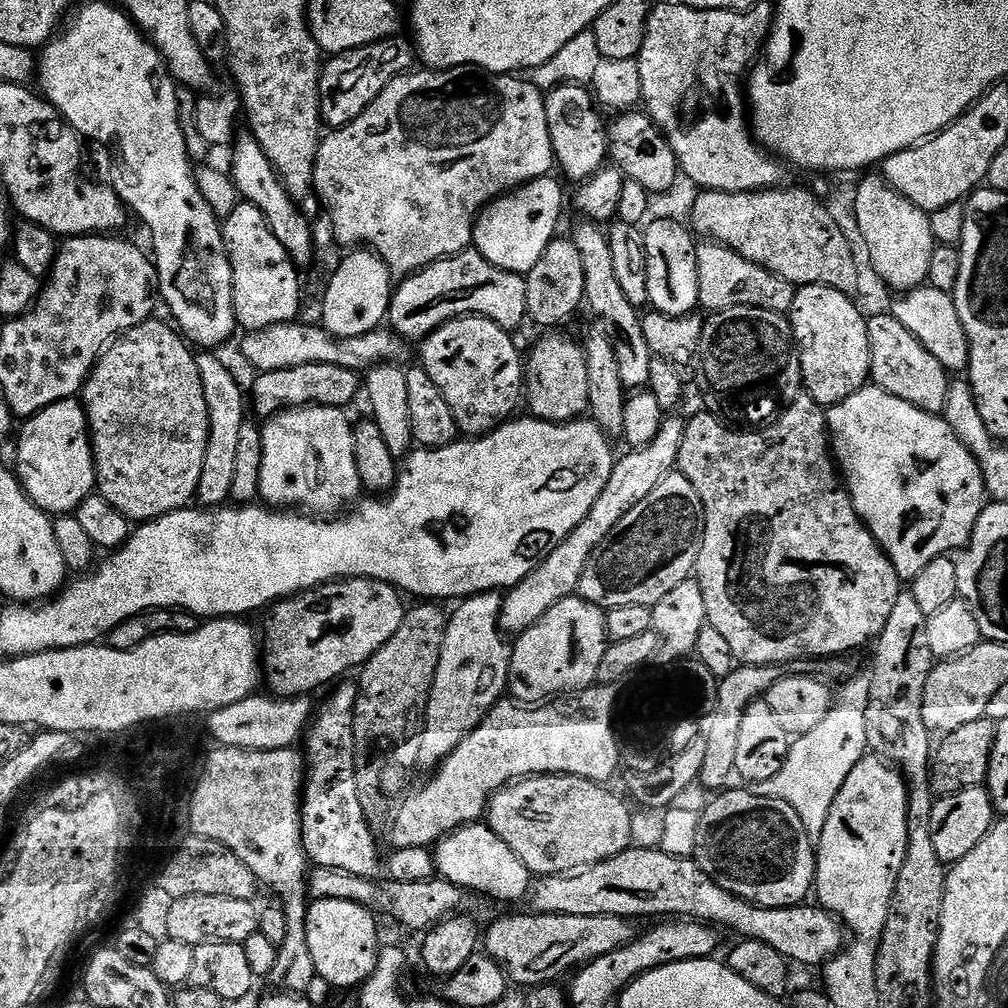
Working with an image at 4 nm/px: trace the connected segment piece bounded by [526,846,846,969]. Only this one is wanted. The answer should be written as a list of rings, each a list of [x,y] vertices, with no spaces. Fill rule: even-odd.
[[[630,846],[622,854],[618,854],[609,860],[598,862],[594,866],[585,868],[579,872],[574,872],[566,876],[541,876],[533,879],[531,888],[528,889],[526,903],[529,904],[533,913],[545,912],[546,914],[614,914],[615,916],[627,916],[629,918],[641,918],[640,916],[660,916],[656,918],[687,918],[692,922],[707,922],[709,925],[717,926],[721,924],[724,928],[729,928],[732,932],[737,932],[737,937],[746,940],[757,940],[758,942],[766,942],[766,946],[774,946],[774,950],[778,950],[778,954],[782,954],[793,965],[805,964],[808,968],[819,969],[821,966],[833,960],[837,954],[842,951],[846,944],[846,929],[831,912],[824,911],[823,908],[817,906],[812,902],[805,902],[802,904],[795,904],[789,908],[763,908],[761,904],[751,904],[749,900],[738,898],[734,894],[730,894],[726,890],[722,890],[722,886],[718,886],[704,871],[698,867],[696,861],[686,857],[674,857],[669,853],[661,851],[659,847],[654,848],[636,848],[637,846]]]

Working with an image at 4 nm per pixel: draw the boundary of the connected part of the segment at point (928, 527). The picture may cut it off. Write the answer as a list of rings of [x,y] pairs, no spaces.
[[[875,386],[859,388],[850,398],[846,398],[840,404],[833,404],[827,409],[828,435],[830,448],[834,453],[835,463],[838,465],[839,475],[848,490],[848,497],[852,500],[854,510],[860,515],[864,525],[872,531],[872,537],[878,541],[881,550],[890,558],[894,570],[900,575],[901,581],[910,582],[917,576],[934,558],[947,556],[964,547],[972,537],[974,526],[978,522],[980,512],[986,503],[984,490],[984,475],[970,450],[956,437],[956,432],[950,430],[943,415],[924,412],[921,408],[915,408],[910,402],[902,402],[902,398],[894,398],[889,392],[883,392]]]

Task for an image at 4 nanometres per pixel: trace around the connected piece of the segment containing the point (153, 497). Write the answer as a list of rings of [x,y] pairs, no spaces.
[[[151,318],[134,326],[123,338],[108,344],[93,366],[82,389],[84,413],[88,415],[88,430],[92,438],[92,457],[96,463],[96,488],[99,495],[104,496],[106,502],[110,502],[110,506],[114,506],[114,510],[118,510],[130,522],[151,522],[160,516],[177,512],[180,508],[189,507],[198,490],[198,478],[202,478],[202,462],[206,462],[210,414],[206,410],[206,394],[202,394],[197,353],[190,347],[189,341],[171,323],[168,324],[163,324],[158,318]]]

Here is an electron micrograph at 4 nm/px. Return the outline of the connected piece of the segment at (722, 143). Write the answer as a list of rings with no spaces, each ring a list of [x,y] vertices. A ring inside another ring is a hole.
[[[682,2],[656,4],[648,15],[646,38],[642,50],[636,55],[640,98],[643,111],[664,133],[672,153],[676,155],[679,171],[684,172],[706,192],[762,192],[781,183],[779,159],[773,158],[756,143],[746,111],[745,80],[755,65],[768,33],[772,30],[773,5],[760,3],[751,12],[730,10],[702,10]],[[680,104],[697,104],[700,117],[693,124],[684,124],[680,117]]]

